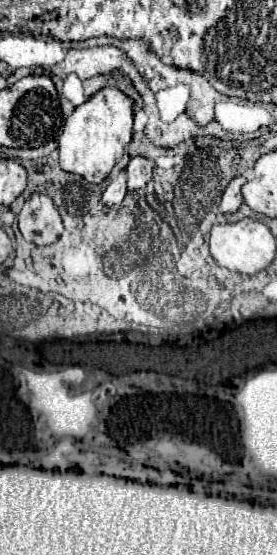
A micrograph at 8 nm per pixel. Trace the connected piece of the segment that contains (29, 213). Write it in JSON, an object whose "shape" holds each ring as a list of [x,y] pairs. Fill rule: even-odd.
{"shape":[[[33,193],[25,201],[17,219],[19,219],[19,231],[25,237],[25,241],[35,243],[39,247],[55,243],[63,233],[59,211],[55,209],[51,197],[41,193]]]}

